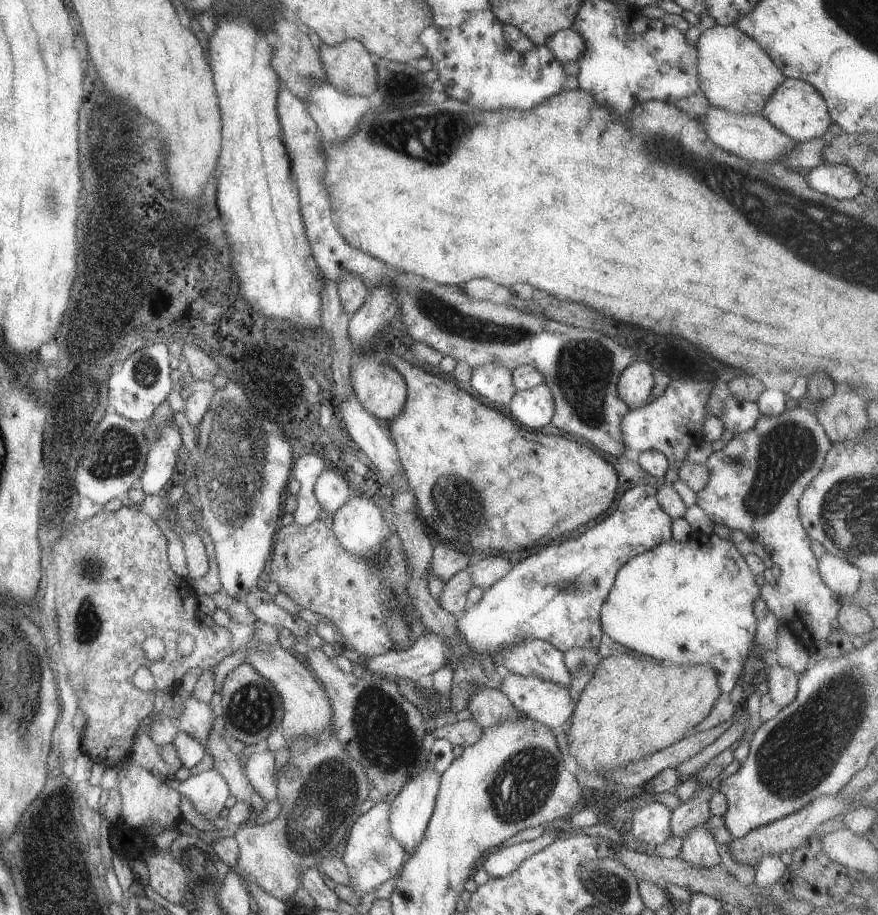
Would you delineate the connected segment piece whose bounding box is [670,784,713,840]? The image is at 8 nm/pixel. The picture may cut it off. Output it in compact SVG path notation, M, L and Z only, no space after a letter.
M709 784L702 788L702 792L695 798L681 801L670 814L670 834L683 840L687 833L699 825L705 824L710 817L708 801L713 790Z

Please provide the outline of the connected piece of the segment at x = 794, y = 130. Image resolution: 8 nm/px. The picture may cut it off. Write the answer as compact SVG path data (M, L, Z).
M789 77L775 87L773 94L770 94L765 101L759 114L786 137L797 142L808 141L815 137L827 137L827 126L832 122L825 101L817 90L805 81Z

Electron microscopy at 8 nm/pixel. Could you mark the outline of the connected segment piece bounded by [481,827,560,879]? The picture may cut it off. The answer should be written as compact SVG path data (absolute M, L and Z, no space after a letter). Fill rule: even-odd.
M547 827L540 836L530 841L520 842L508 847L501 847L497 852L489 854L481 868L490 876L490 878L505 878L510 872L513 872L517 865L528 856L539 852L544 846L551 844L557 839L557 833L560 829Z

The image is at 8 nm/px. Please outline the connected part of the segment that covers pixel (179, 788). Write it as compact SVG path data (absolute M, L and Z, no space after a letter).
M213 768L199 774L190 774L184 781L177 781L169 775L165 782L175 792L186 796L192 802L195 812L210 822L224 814L223 802L230 792L227 782Z

